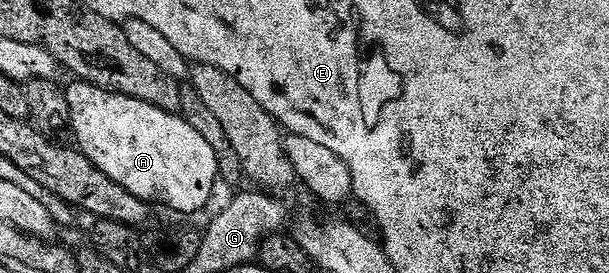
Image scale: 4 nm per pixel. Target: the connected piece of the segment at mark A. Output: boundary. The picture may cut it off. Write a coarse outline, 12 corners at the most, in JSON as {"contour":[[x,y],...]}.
{"contour":[[66,87],[75,146],[142,202],[192,215],[214,149],[179,114]]}

